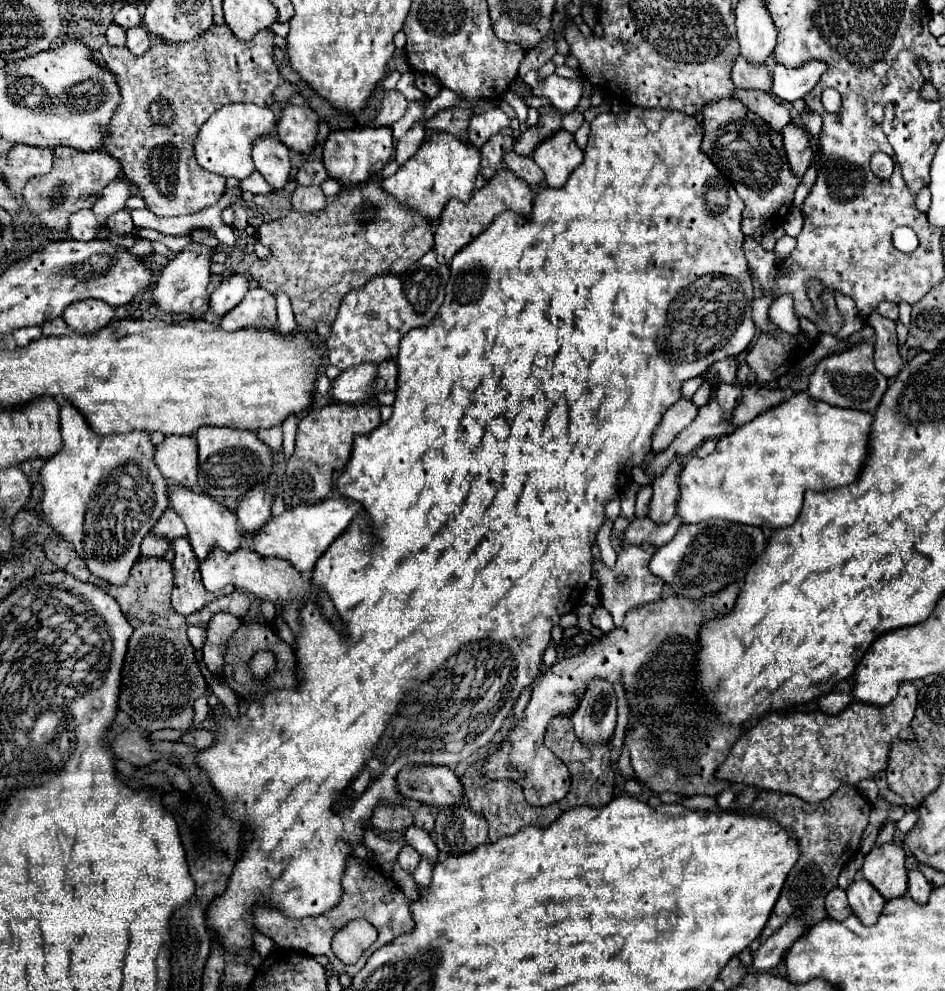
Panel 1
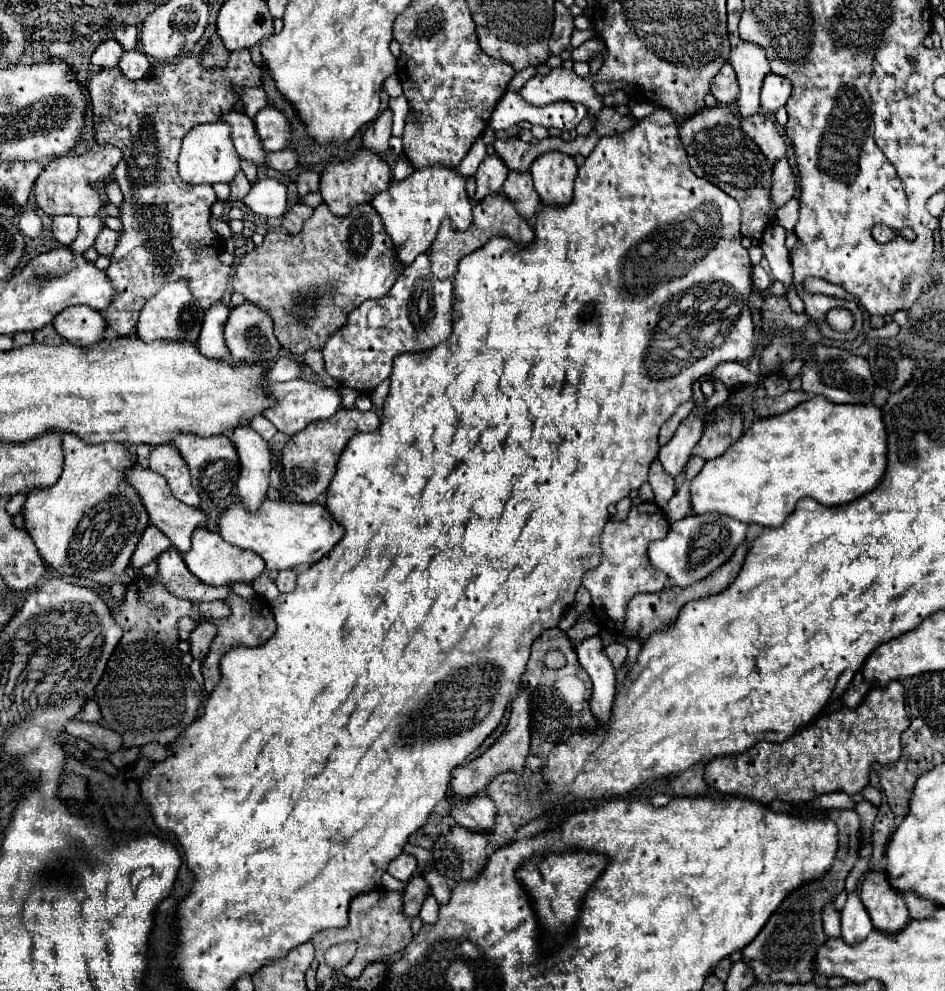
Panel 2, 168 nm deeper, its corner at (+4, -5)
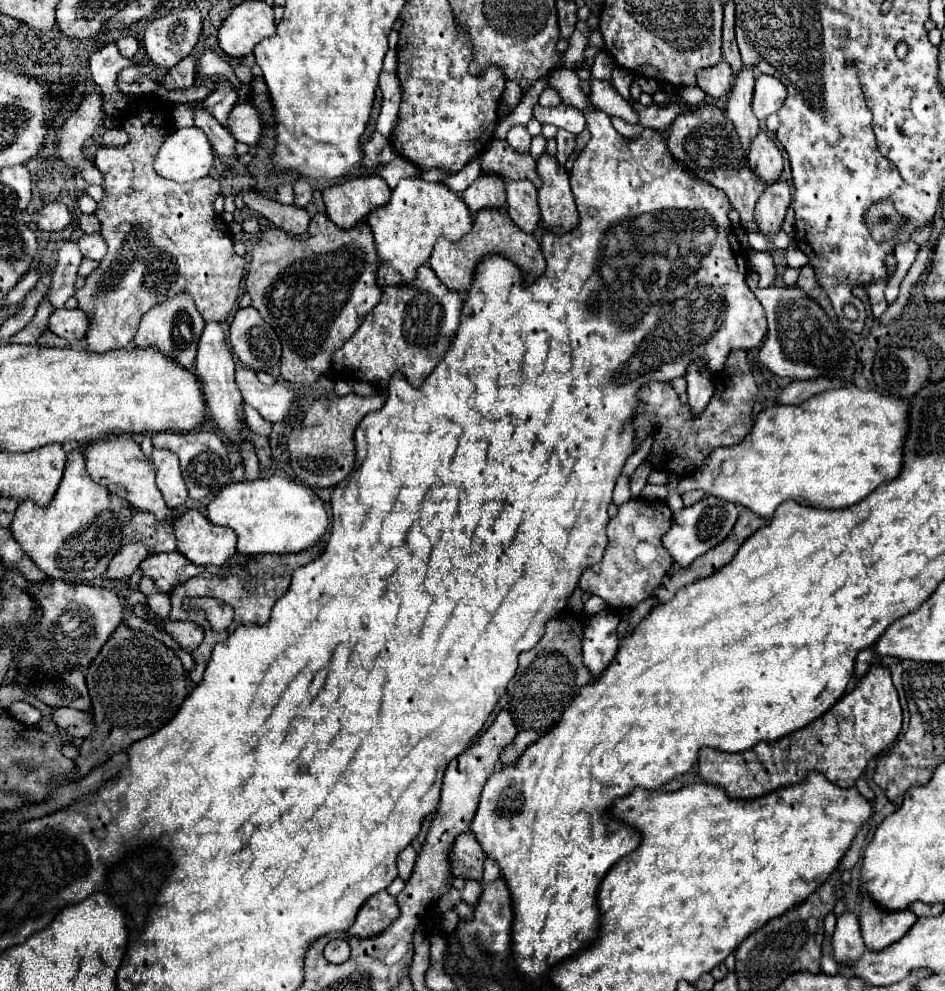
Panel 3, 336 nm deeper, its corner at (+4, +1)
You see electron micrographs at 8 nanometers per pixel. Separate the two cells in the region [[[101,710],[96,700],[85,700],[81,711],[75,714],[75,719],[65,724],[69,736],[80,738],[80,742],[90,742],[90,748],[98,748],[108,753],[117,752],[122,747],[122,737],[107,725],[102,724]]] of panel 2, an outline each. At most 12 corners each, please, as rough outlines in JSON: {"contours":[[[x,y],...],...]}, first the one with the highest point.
{"contours":[[[85,700],[75,720],[102,723],[101,710],[96,700]],[[75,719],[69,736],[108,753],[122,747],[122,737],[102,723]]]}

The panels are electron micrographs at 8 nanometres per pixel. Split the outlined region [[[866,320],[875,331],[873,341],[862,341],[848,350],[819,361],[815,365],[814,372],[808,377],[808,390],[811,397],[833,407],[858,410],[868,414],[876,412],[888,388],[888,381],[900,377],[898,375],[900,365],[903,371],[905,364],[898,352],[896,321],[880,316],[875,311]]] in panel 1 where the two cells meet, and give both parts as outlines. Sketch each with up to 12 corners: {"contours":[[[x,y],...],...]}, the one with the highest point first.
{"contours":[[[875,311],[866,320],[875,331],[877,371],[900,377],[905,364],[898,352],[896,321]],[[872,341],[825,357],[809,395],[874,414],[889,381]]]}

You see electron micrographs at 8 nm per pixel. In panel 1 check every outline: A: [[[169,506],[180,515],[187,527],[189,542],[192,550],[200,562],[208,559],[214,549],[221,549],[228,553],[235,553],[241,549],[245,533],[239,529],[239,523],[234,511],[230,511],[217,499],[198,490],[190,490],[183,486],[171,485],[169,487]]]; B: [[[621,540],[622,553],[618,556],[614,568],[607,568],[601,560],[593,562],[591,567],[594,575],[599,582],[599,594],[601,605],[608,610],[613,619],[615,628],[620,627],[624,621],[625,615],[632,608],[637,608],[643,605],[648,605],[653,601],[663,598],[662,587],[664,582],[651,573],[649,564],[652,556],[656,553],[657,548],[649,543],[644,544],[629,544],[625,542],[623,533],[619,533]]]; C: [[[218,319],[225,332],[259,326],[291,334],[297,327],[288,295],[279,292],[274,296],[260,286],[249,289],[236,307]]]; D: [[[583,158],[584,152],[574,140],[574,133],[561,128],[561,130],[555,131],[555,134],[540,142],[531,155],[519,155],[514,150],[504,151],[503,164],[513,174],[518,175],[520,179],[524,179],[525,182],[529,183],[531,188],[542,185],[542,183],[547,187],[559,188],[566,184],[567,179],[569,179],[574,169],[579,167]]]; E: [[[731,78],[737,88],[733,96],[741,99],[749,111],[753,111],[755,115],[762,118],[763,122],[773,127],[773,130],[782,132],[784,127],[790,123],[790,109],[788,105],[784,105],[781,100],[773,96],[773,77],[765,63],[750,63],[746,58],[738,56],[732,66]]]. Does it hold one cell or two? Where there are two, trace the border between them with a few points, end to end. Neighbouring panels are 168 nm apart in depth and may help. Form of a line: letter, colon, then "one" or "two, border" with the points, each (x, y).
A: one
B: one
C: two, border (275, 296), (276, 313), (277, 329)
D: two, border (531, 155), (533, 161), (544, 175), (544, 182)
E: two, border (737, 89), (754, 88), (771, 94)

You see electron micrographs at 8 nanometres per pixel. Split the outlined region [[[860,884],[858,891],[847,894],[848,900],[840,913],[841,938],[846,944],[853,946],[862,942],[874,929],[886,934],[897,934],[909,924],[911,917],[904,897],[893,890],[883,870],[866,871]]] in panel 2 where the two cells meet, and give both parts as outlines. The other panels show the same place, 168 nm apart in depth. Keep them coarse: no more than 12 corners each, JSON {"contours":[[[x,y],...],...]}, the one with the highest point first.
{"contours":[[[883,870],[866,871],[860,900],[876,930],[897,934],[911,917]],[[858,891],[840,913],[841,938],[853,946],[875,928]]]}

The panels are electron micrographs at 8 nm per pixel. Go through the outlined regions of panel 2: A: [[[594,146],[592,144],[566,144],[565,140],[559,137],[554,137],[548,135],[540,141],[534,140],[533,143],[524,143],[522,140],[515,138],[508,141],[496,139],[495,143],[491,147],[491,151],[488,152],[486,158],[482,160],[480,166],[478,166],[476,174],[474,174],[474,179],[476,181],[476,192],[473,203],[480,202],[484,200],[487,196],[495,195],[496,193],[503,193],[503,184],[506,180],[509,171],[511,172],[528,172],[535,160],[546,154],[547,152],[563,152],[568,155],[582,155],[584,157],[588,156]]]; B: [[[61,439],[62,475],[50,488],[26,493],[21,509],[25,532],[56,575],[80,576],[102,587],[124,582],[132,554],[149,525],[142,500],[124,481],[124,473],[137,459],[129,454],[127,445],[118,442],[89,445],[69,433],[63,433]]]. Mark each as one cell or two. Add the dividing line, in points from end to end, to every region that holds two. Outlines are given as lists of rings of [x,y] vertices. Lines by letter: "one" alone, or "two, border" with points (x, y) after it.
A: two, border (490, 151), (497, 155), (509, 170)
B: one

